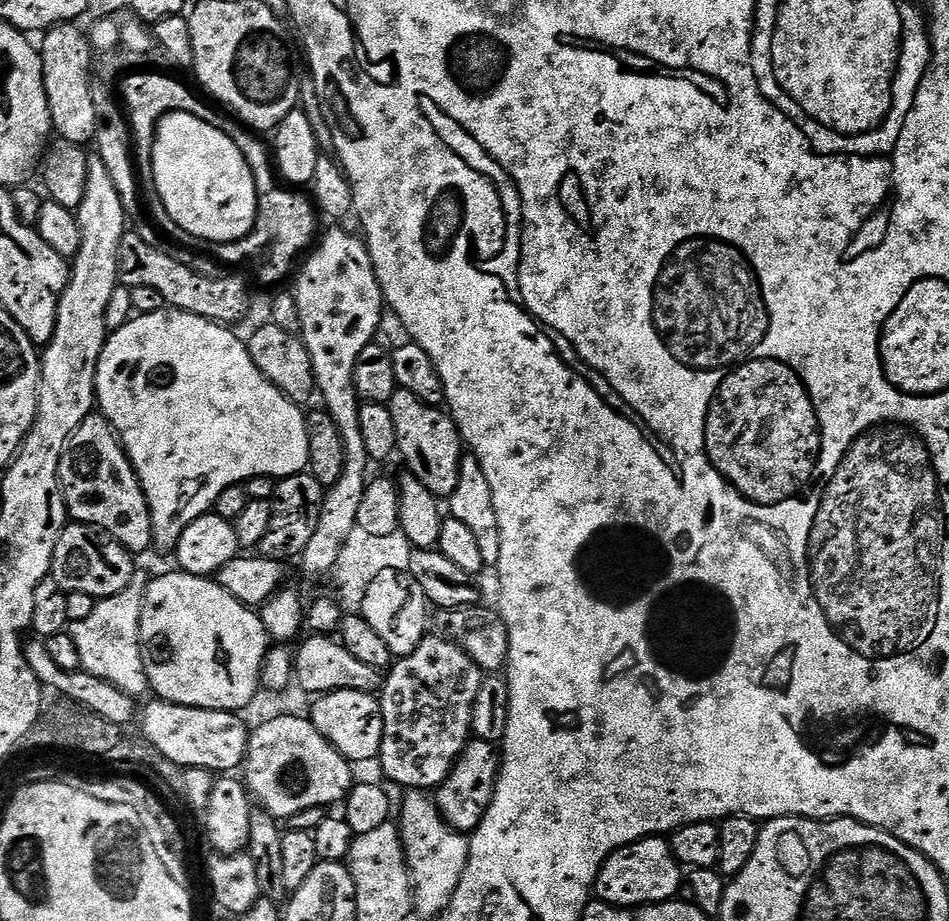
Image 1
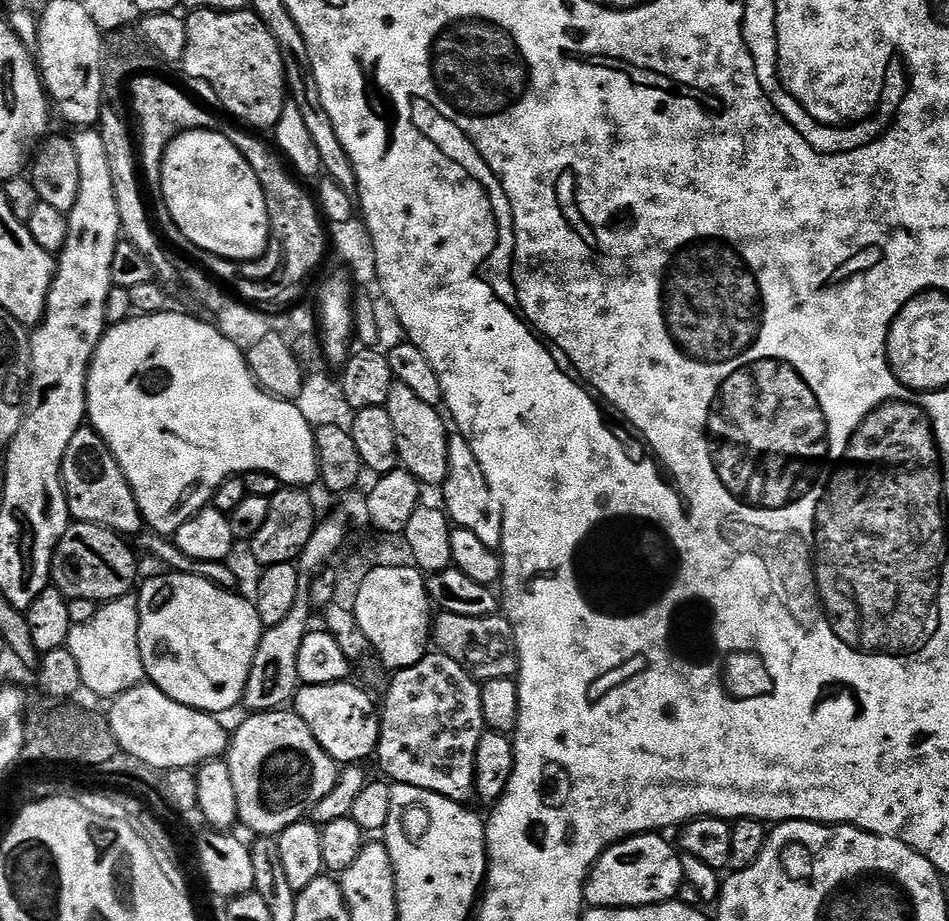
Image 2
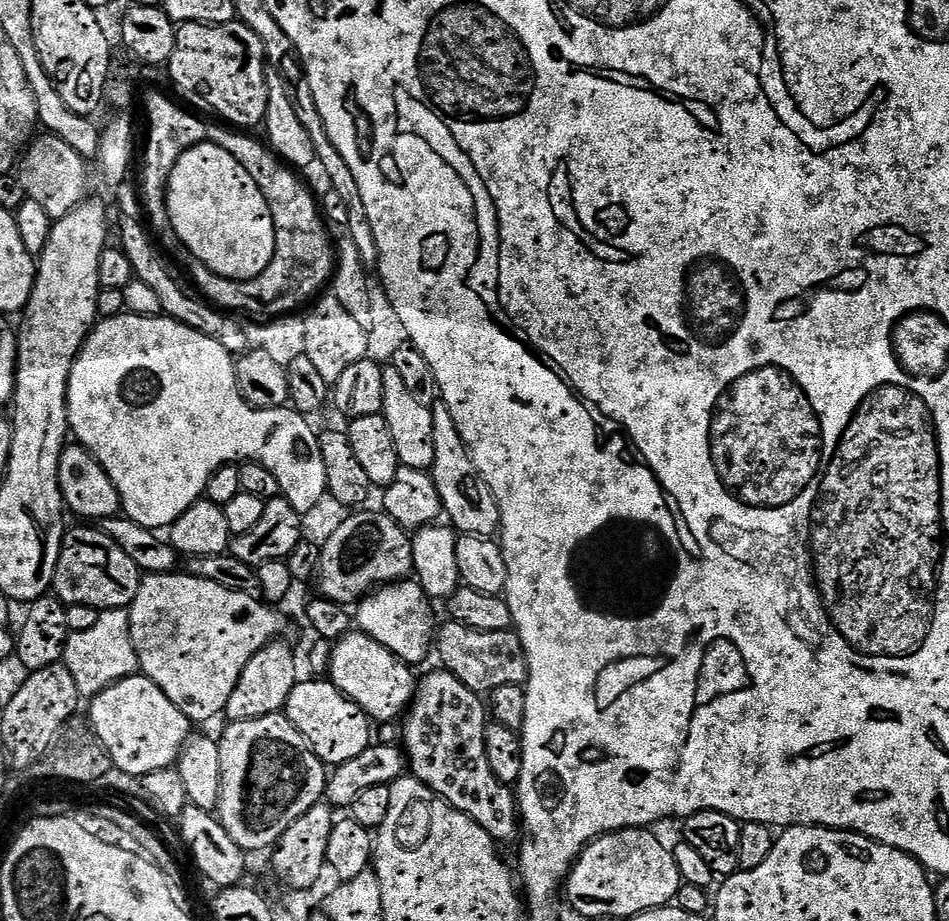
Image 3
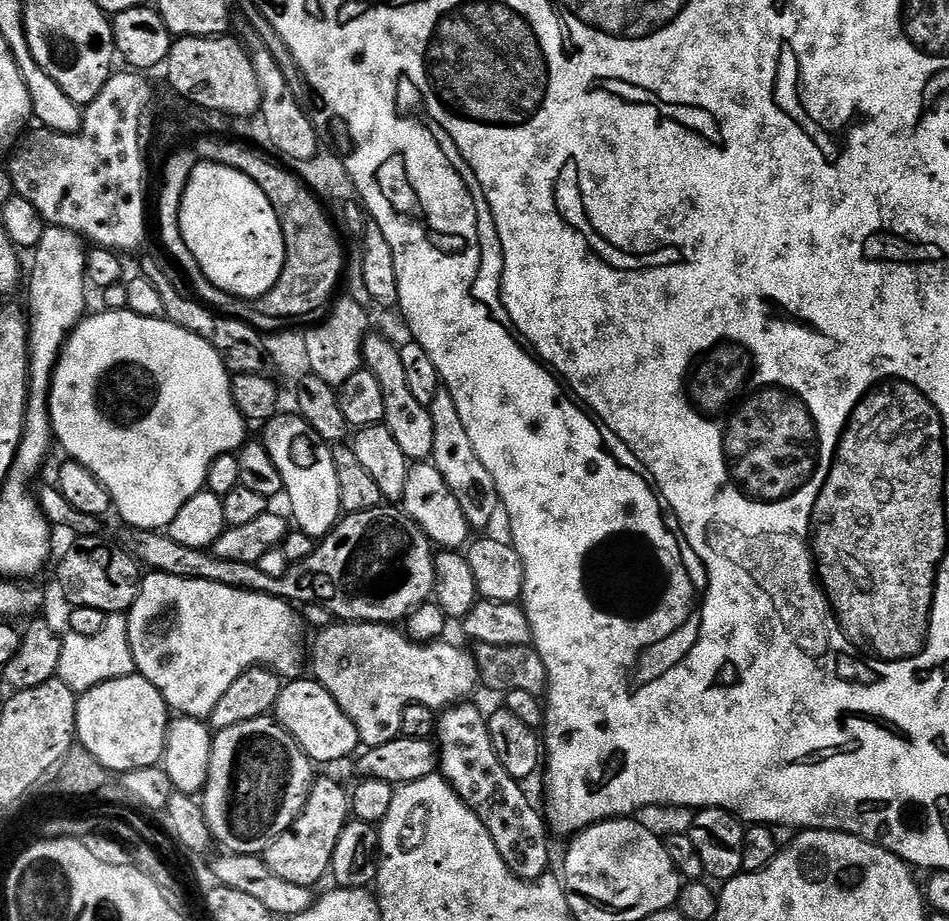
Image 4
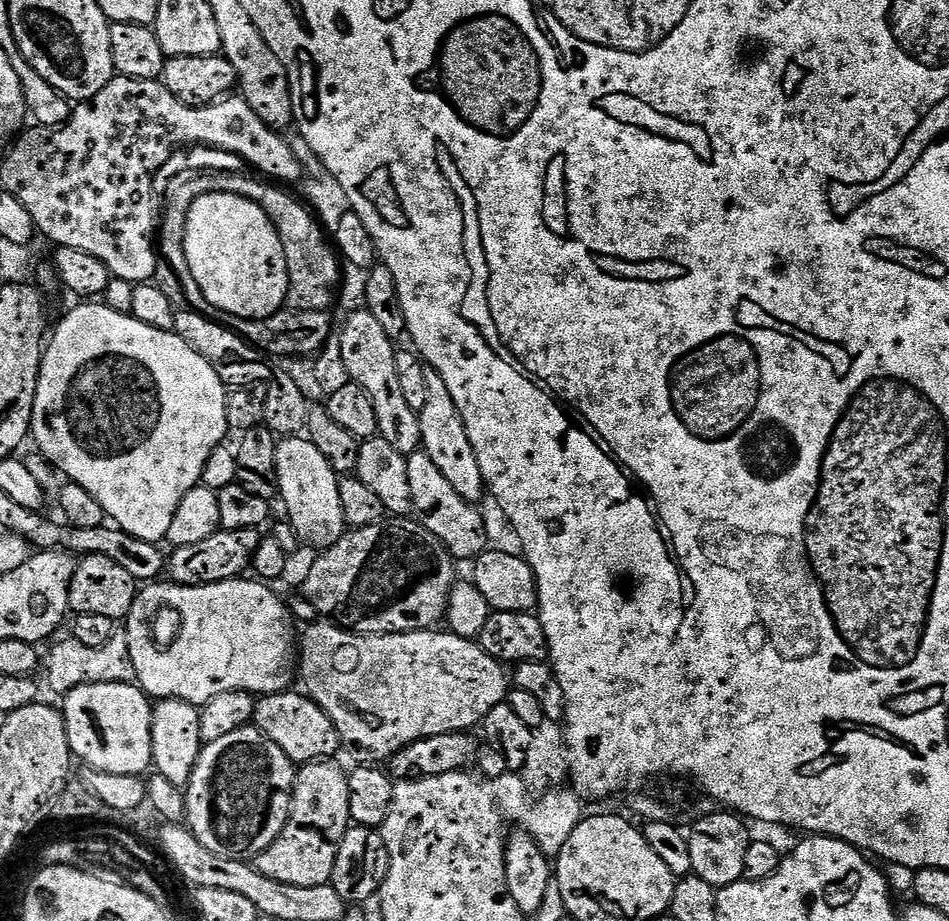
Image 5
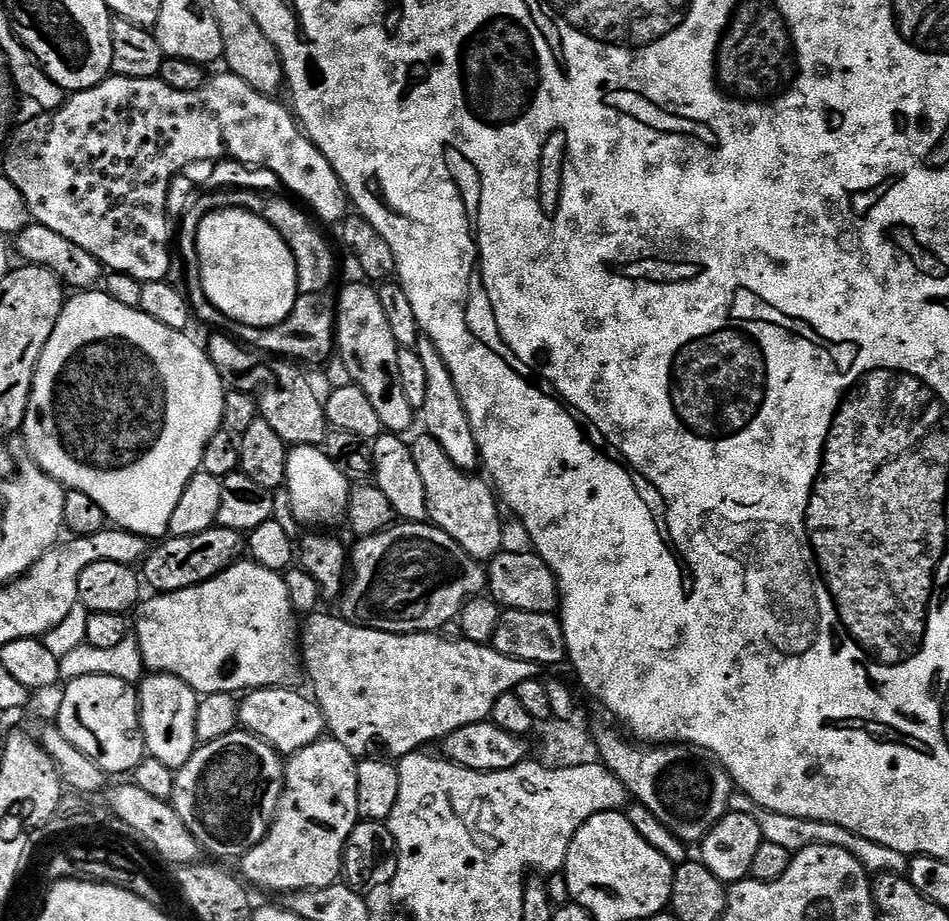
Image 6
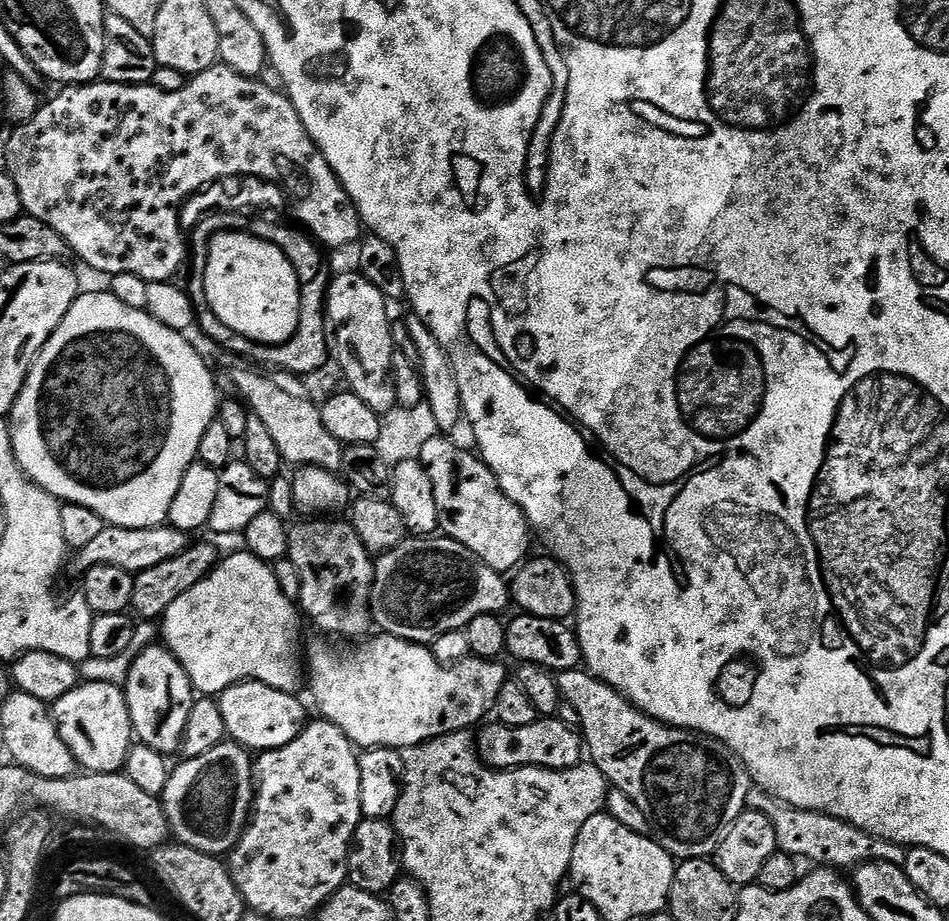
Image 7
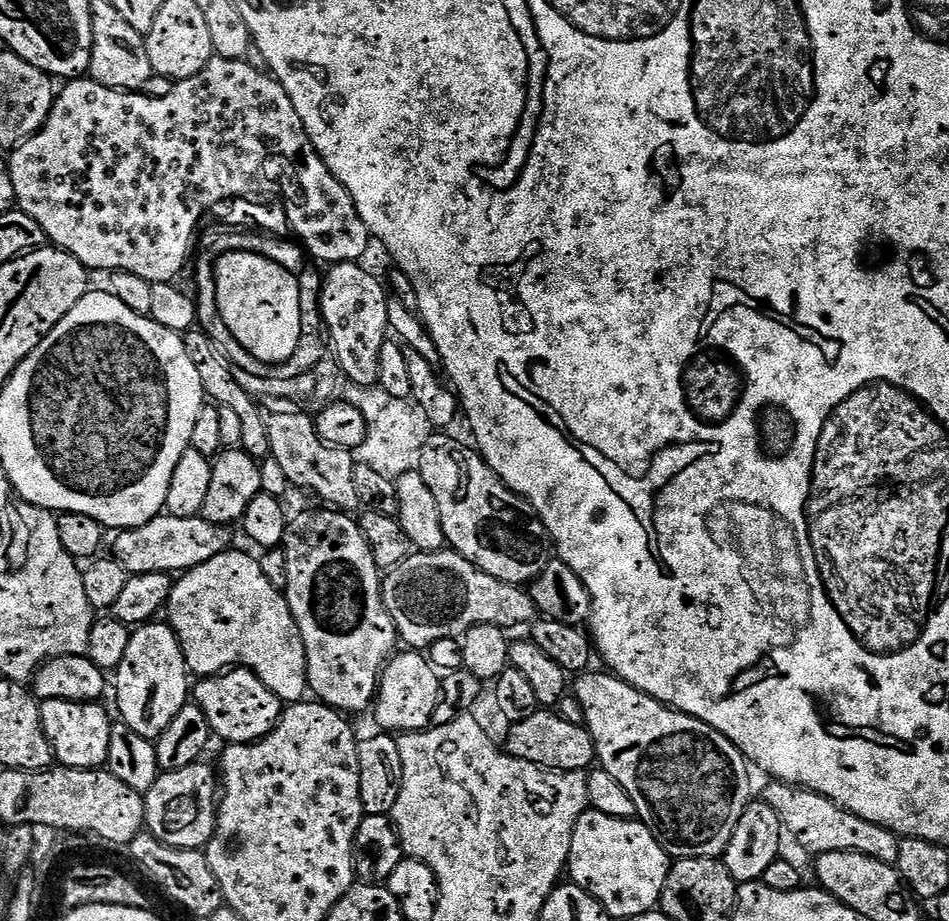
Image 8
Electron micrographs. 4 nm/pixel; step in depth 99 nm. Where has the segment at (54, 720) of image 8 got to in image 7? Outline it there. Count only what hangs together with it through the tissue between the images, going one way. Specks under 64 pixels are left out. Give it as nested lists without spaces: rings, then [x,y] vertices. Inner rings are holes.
[[[81,682],[70,694],[51,705],[58,734],[74,754],[77,765],[88,772],[120,772],[134,743],[130,710],[124,689],[110,682]]]

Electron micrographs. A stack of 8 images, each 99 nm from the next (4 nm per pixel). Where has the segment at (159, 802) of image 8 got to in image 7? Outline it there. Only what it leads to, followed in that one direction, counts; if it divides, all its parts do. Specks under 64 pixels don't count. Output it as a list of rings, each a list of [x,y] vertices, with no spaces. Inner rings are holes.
[[[223,742],[207,750],[198,757],[181,759],[181,764],[168,773],[166,790],[162,797],[164,813],[168,819],[171,835],[177,841],[194,850],[208,852],[212,856],[223,857],[231,853],[240,841],[240,836],[250,819],[250,809],[254,803],[256,778],[254,775],[254,756],[247,748],[241,748],[235,742]]]

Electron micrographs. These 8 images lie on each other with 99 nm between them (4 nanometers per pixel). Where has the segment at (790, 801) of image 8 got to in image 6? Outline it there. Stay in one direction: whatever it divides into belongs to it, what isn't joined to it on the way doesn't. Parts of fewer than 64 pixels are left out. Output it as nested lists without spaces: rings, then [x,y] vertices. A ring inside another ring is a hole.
[[[739,790],[732,792],[730,802],[728,803],[728,811],[738,814],[749,814],[758,823],[765,841],[777,843],[778,846],[785,847],[786,850],[790,850],[793,854],[814,845],[838,846],[840,849],[846,849],[848,853],[854,854],[871,875],[907,875],[909,857],[904,856],[900,851],[892,850],[890,847],[870,842],[869,839],[862,838],[860,835],[851,834],[850,831],[843,829],[842,826],[835,826],[834,823],[775,814],[773,811],[759,806],[749,795]]]

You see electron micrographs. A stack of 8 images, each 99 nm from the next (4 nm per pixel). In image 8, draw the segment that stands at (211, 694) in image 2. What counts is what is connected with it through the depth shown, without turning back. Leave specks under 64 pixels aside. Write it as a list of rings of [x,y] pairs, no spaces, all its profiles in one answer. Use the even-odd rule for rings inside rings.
[[[229,550],[210,558],[210,562],[202,562],[202,566],[191,568],[173,583],[166,605],[167,623],[180,639],[184,660],[193,677],[214,676],[235,667],[249,668],[285,705],[299,704],[309,695],[310,689],[308,659],[294,614],[285,593],[262,574],[259,559],[236,551]]]

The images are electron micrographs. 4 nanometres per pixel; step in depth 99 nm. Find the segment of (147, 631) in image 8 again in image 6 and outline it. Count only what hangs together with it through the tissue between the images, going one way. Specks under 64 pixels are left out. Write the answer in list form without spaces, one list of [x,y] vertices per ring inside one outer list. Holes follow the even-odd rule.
[[[152,672],[140,681],[138,695],[140,733],[144,736],[147,755],[173,770],[186,766],[198,747],[195,728],[199,708],[198,693],[186,682],[182,682],[182,678],[172,676],[169,672]]]

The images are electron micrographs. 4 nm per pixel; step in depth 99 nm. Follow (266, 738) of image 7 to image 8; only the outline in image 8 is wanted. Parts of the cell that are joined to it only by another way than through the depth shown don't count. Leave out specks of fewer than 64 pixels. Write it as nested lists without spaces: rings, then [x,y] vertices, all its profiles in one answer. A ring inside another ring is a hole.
[[[233,668],[205,676],[194,688],[194,703],[208,719],[211,731],[228,744],[255,744],[269,736],[282,715],[282,702],[249,668]]]

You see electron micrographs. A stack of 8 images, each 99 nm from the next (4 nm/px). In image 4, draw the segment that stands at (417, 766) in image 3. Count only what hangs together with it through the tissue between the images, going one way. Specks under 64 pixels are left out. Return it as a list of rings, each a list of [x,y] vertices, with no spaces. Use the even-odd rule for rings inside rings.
[[[457,702],[439,713],[440,721],[436,724],[436,736],[434,735],[434,743],[438,749],[438,772],[444,777],[444,780],[458,794],[458,798],[462,798],[462,802],[466,802],[466,806],[470,806],[470,810],[474,810],[474,814],[478,814],[478,818],[482,822],[482,826],[486,826],[486,830],[490,830],[490,838],[494,838],[494,846],[498,846],[498,854],[502,854],[502,862],[506,862],[506,866],[520,880],[536,880],[539,876],[545,875],[549,871],[548,868],[548,836],[550,837],[550,828],[546,823],[545,817],[538,809],[532,805],[532,800],[523,792],[521,781],[516,780],[510,774],[506,774],[506,769],[502,766],[502,762],[498,762],[498,758],[494,754],[494,742],[490,742],[490,730],[488,729],[488,721],[485,713],[479,712],[472,705],[472,702]]]

